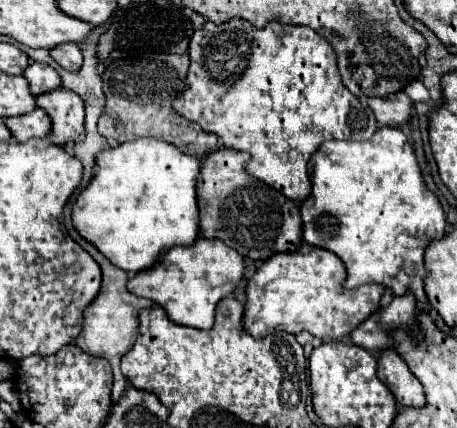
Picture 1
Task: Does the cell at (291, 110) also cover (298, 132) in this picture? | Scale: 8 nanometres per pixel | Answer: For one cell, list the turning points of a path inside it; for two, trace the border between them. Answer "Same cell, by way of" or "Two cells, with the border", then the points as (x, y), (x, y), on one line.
Same cell, by way of (290, 121)

